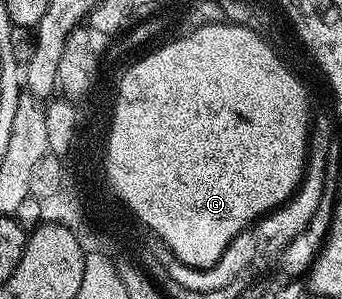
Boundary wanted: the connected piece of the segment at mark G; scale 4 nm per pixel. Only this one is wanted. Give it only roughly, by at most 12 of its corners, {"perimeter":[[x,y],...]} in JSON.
{"perimeter":[[256,30],[150,49],[112,103],[124,209],[217,263],[307,165]]}

